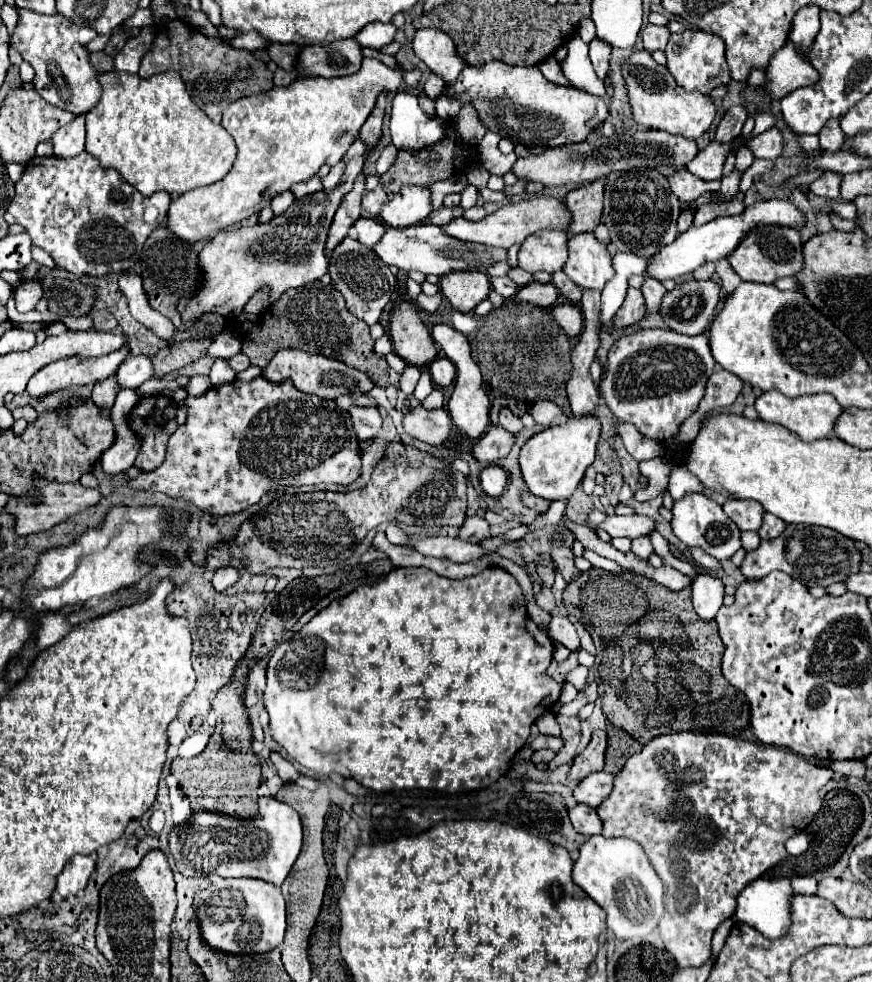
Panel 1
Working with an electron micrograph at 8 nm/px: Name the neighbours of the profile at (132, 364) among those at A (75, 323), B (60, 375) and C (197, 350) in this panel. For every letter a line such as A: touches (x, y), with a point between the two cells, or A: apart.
A: apart
B: touches (121, 363)
C: touches (153, 366)

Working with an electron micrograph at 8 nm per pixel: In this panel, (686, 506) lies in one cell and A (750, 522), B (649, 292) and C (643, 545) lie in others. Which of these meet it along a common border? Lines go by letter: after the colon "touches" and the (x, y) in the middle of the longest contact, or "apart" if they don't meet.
A: touches (730, 518)
B: apart
C: apart

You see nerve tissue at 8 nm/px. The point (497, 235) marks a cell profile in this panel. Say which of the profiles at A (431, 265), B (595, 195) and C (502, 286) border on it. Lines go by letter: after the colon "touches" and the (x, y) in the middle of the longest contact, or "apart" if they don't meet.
A: touches (470, 240)
B: touches (568, 212)
C: apart

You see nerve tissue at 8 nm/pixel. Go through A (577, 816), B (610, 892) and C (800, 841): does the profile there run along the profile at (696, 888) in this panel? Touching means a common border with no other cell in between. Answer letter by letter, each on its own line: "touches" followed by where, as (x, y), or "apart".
A: touches (600, 820)
B: touches (647, 859)
C: touches (787, 839)

